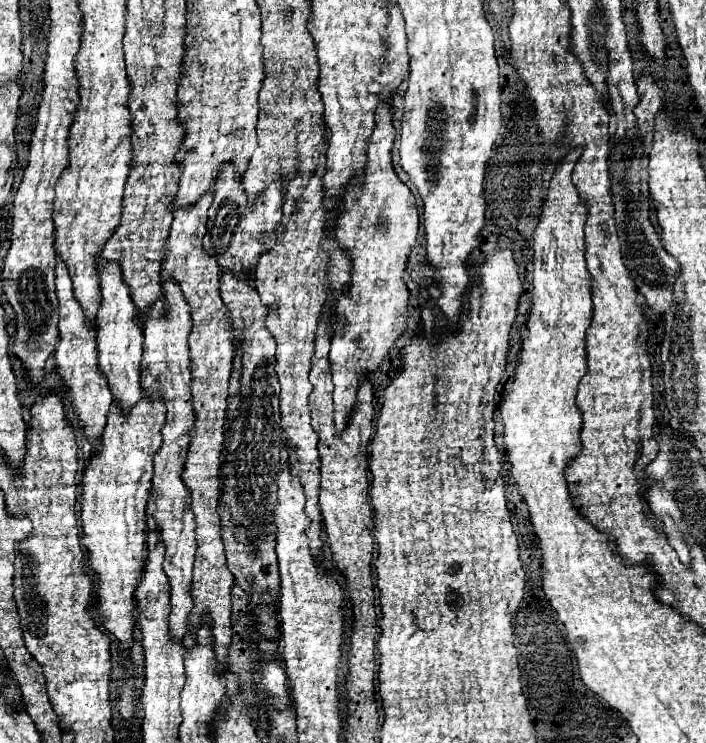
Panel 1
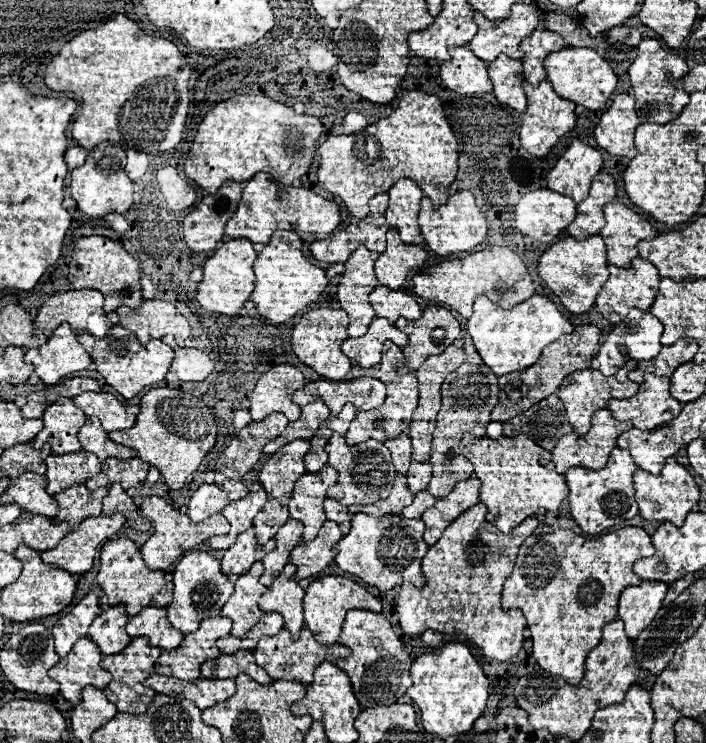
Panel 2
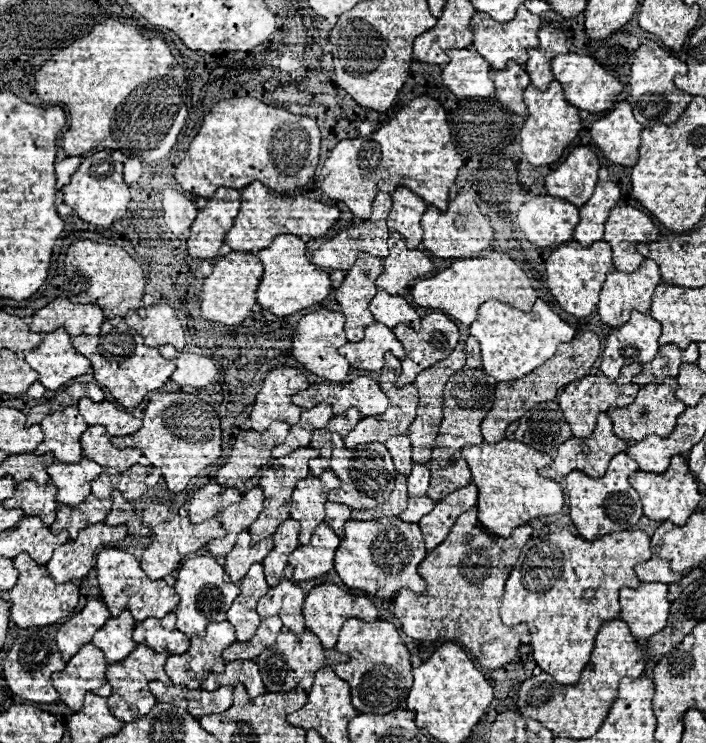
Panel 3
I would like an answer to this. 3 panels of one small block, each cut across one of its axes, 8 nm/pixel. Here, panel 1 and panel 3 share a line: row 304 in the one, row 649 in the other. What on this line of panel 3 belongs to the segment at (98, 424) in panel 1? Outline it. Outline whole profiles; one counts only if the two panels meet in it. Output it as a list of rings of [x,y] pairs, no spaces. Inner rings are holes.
[[[88,600],[84,610],[64,622],[56,634],[62,660],[68,662],[82,646],[90,644],[94,632],[100,630],[108,618],[110,612],[102,600]]]

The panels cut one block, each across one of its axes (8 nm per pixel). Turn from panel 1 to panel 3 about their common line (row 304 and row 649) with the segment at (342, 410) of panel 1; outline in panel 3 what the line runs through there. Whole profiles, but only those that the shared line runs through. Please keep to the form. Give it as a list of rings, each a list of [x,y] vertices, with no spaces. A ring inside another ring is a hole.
[[[348,620],[340,630],[336,644],[338,652],[350,656],[348,662],[334,666],[338,678],[346,680],[352,694],[352,704],[362,714],[388,714],[406,700],[412,688],[412,666],[410,652],[404,646],[396,626],[386,620],[376,620],[372,624],[362,620]]]

